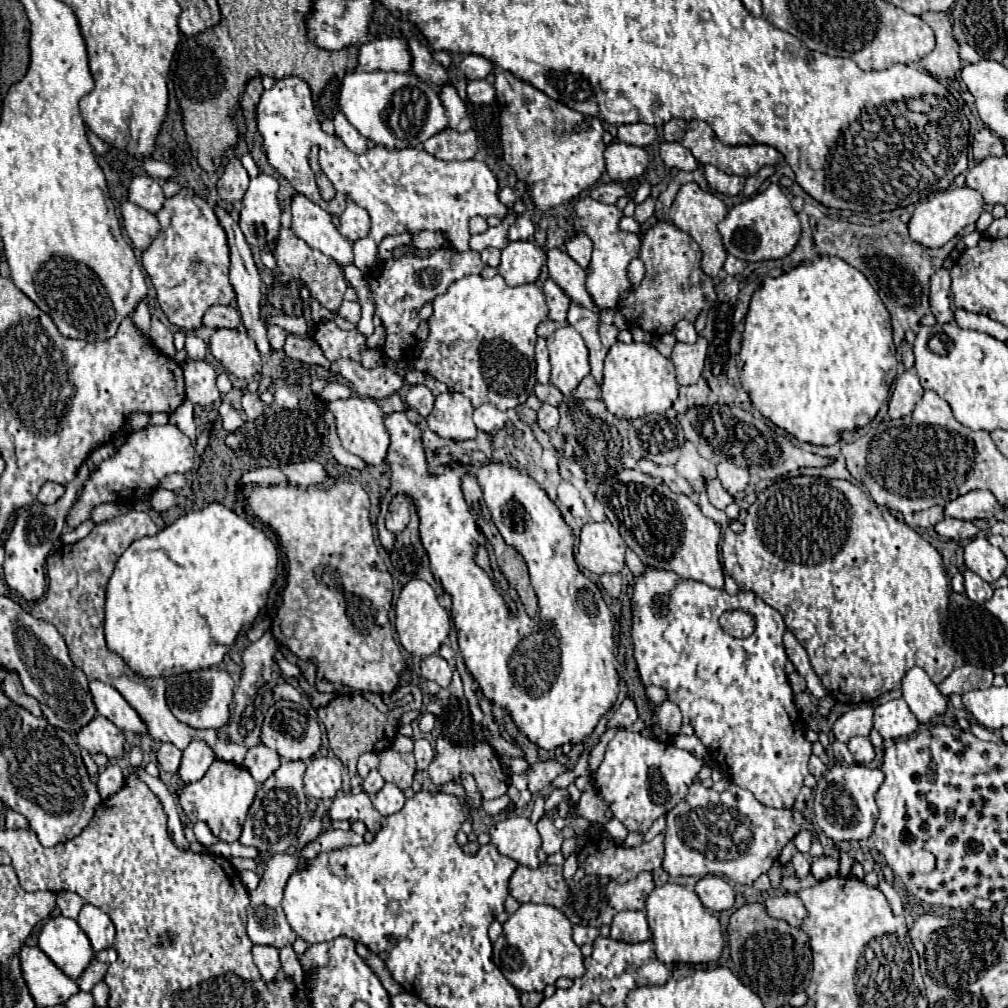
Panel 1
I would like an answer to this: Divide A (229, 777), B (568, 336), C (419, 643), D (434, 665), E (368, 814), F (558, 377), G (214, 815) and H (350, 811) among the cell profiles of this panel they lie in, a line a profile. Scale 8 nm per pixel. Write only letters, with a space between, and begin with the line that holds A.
A G
B F
C
D
E H

